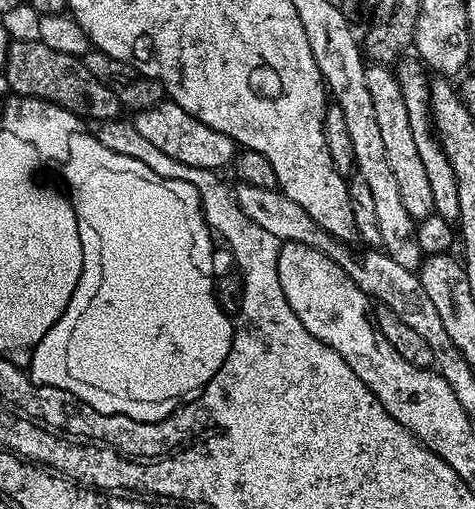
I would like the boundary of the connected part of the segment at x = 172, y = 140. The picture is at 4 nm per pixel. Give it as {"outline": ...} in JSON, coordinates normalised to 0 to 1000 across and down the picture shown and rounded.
{"outline":[[[341,196],[318,212],[286,218],[276,238],[293,267],[305,269],[316,283],[326,283],[335,299],[352,299],[360,314],[377,314],[377,322],[394,322],[402,330],[442,338],[465,338],[457,334],[469,332],[472,326],[476,332],[491,316],[495,281],[478,267],[469,267],[469,259],[453,259],[453,251],[436,251],[427,236],[411,236],[411,228],[402,228],[366,200]]]}

